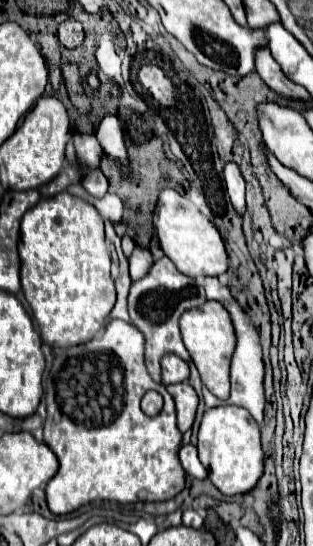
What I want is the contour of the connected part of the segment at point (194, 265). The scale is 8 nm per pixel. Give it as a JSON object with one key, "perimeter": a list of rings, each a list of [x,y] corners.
{"perimeter":[[[163,190],[157,200],[153,214],[153,226],[157,230],[161,248],[173,260],[179,272],[197,278],[197,276],[219,276],[229,268],[229,256],[223,244],[223,238],[217,226],[203,216],[187,196],[181,196],[175,190]]]}

